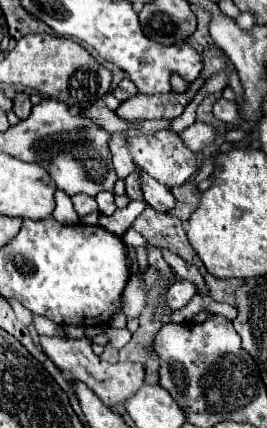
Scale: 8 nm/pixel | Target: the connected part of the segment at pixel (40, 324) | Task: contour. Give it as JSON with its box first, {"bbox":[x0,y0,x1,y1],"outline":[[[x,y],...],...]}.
{"bbox":[33,316,69,340],"outline":[[[35,316],[35,318],[33,318],[33,326],[35,326],[35,330],[37,330],[41,336],[57,336],[57,338],[63,338],[63,340],[69,338],[61,326],[57,326],[55,322],[49,322],[47,318],[37,318],[37,316]]]}

